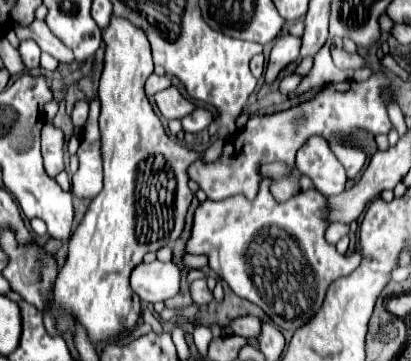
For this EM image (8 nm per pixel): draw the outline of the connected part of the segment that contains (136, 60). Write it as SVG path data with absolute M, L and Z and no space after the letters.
M112 16L102 38L106 42L106 58L98 96L102 102L104 190L92 198L82 222L70 236L68 258L54 286L56 306L46 314L48 332L62 334L54 326L54 314L58 308L68 310L84 324L94 344L134 328L142 308L140 298L132 294L130 272L142 262L146 252L156 252L180 238L194 200L194 192L188 188L188 168L196 160L216 162L225 144L225 140L217 139L208 150L194 152L168 136L144 92L154 64L148 38L140 28Z

